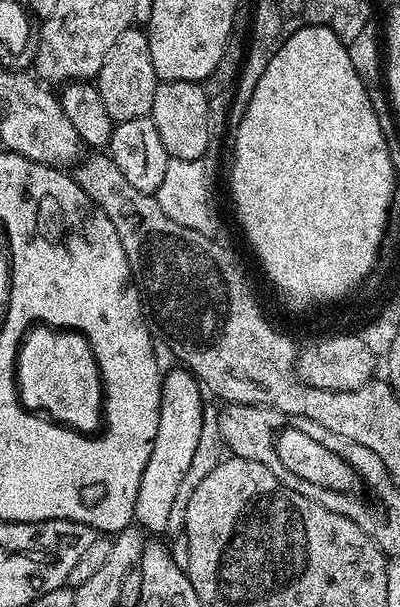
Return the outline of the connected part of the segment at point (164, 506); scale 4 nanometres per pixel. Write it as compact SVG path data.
M176 366L164 373L161 381L161 409L159 410L159 430L155 430L155 442L151 446L151 458L143 466L143 478L139 478L139 494L135 494L134 521L146 533L161 532L173 520L173 507L182 499L181 487L193 468L193 459L201 448L201 435L205 432L205 400L201 397L203 385L188 368Z

